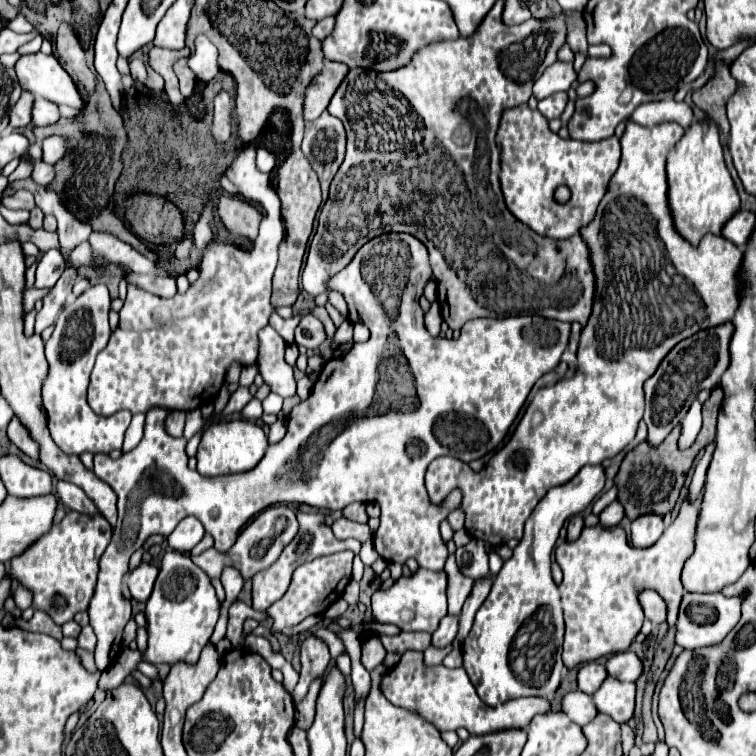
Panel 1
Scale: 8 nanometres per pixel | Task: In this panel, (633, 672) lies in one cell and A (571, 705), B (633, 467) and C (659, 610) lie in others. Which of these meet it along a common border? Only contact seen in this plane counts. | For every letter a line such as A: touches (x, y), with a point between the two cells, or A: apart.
A: apart
B: apart
C: apart

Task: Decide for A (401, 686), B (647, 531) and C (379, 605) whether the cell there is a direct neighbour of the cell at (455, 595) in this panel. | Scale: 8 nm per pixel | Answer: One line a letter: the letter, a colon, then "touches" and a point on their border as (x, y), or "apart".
A: apart
B: apart
C: touches (447, 590)

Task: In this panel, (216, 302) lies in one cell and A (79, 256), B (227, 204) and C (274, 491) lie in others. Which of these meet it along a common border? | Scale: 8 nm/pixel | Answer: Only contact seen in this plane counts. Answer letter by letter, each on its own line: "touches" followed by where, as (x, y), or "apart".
A: apart
B: touches (247, 199)
C: touches (157, 406)

